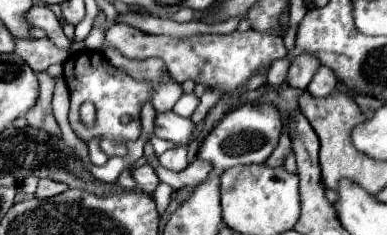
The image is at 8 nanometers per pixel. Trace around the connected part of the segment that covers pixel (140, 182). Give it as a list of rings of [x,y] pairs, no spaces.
[[[142,165],[142,167],[136,167],[134,171],[132,171],[132,179],[136,181],[136,185],[138,185],[138,189],[142,189],[142,191],[146,191],[146,193],[154,193],[154,189],[156,189],[156,185],[158,185],[158,175],[154,173],[154,169],[150,167],[150,165]]]

